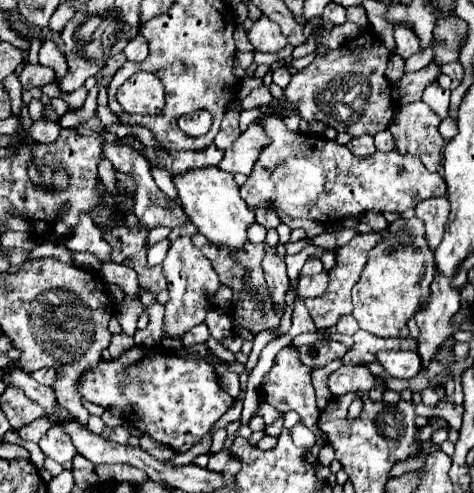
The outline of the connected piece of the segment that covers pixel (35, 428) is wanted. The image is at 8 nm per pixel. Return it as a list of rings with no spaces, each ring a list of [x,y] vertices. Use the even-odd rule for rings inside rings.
[[[42,416],[40,420],[36,420],[36,422],[32,422],[32,424],[26,424],[24,428],[20,428],[18,430],[18,434],[20,434],[20,438],[22,440],[28,440],[28,442],[38,442],[48,430],[52,428],[52,424],[48,422],[48,418],[46,416]]]

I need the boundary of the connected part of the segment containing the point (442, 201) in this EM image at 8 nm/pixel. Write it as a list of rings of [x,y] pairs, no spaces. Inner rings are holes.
[[[430,198],[416,206],[416,216],[422,218],[426,224],[426,240],[430,250],[434,250],[440,244],[448,214],[450,214],[448,198]]]

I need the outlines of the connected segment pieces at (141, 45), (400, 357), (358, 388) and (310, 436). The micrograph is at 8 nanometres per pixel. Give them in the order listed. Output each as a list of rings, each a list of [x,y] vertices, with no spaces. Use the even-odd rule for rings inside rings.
[[[138,34],[126,48],[124,48],[128,62],[142,62],[148,56],[148,42],[142,34]]]
[[[384,350],[376,354],[376,362],[392,378],[400,378],[400,380],[412,380],[420,372],[420,356],[416,356],[416,352]]]
[[[342,366],[328,376],[328,390],[332,396],[344,396],[348,392],[368,392],[376,384],[376,378],[364,366]]]
[[[301,422],[290,429],[290,435],[297,447],[311,450],[316,444],[315,435]]]

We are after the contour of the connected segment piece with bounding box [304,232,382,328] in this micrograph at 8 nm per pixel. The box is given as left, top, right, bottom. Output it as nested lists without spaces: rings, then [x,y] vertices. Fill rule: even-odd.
[[[369,232],[364,234],[358,234],[354,236],[346,246],[342,246],[338,252],[336,252],[336,266],[332,270],[328,270],[328,276],[330,276],[330,282],[328,282],[328,288],[322,296],[318,298],[307,298],[304,300],[304,304],[308,306],[310,310],[310,316],[316,324],[316,328],[330,328],[334,326],[342,316],[346,314],[352,314],[352,300],[350,300],[350,290],[352,286],[358,282],[360,278],[360,272],[366,264],[366,256],[368,256],[368,250],[371,250],[380,240],[381,235],[376,232]]]

